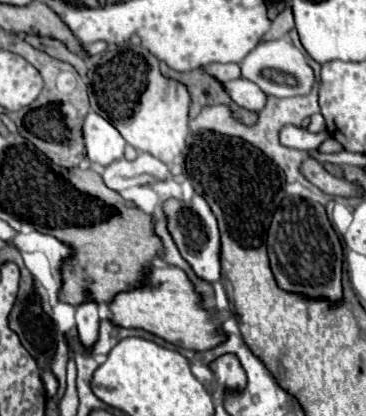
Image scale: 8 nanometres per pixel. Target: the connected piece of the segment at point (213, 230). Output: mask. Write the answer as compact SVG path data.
M193 194L191 200L169 198L163 204L163 212L167 218L167 230L171 232L171 238L175 240L175 246L179 248L183 260L193 268L195 276L209 284L221 282L221 238L217 220L205 198L199 194Z

